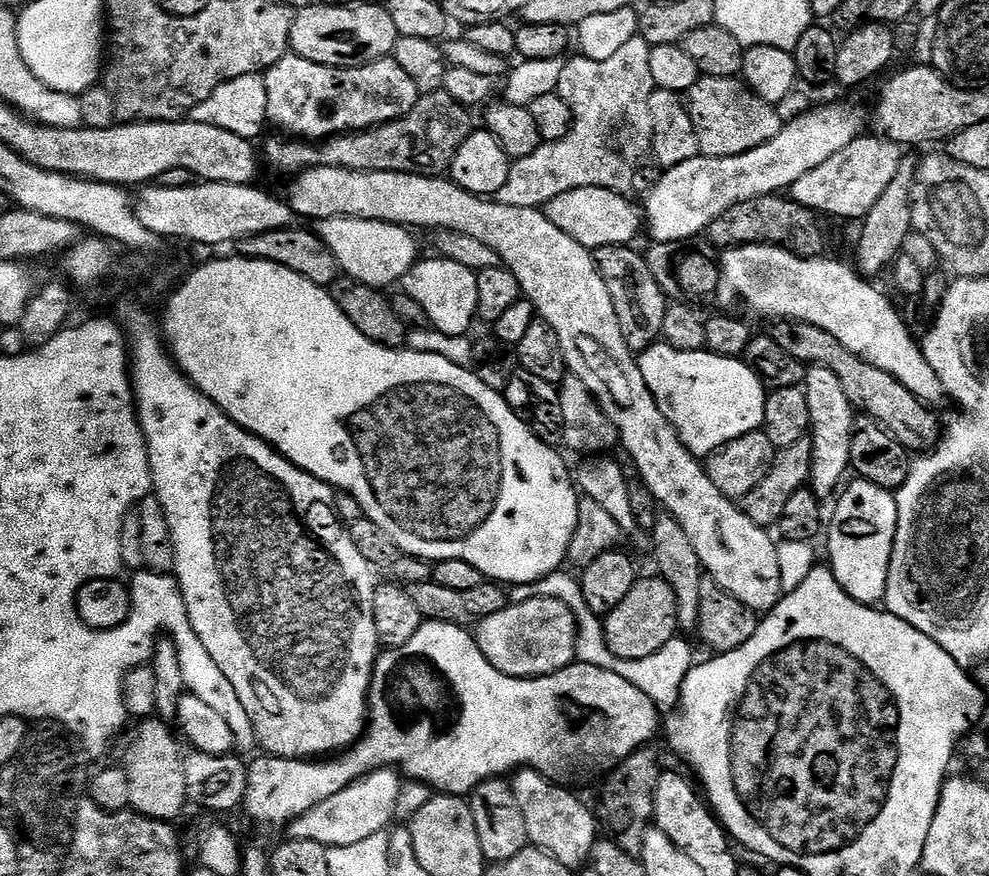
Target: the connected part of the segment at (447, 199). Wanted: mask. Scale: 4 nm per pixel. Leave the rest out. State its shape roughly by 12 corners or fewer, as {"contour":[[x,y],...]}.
{"contour":[[307,168],[287,204],[470,234],[705,573],[758,614],[777,541],[710,482],[642,378],[595,255],[450,178]]}

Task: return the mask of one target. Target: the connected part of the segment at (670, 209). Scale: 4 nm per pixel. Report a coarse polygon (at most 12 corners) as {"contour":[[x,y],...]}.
{"contour":[[824,104],[732,157],[698,155],[643,197],[658,244],[688,242],[750,198],[846,150],[866,116]]}

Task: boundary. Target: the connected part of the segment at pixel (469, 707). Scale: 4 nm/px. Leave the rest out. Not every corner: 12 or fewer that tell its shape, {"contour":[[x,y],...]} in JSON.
{"contour":[[433,620],[381,651],[366,731],[261,755],[287,826],[380,768],[437,793],[607,774],[661,709],[605,668],[502,674]]}

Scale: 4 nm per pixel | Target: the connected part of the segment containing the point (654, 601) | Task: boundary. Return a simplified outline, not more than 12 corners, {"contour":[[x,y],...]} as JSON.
{"contour":[[637,579],[603,617],[618,658],[650,658],[677,639],[674,590]]}

